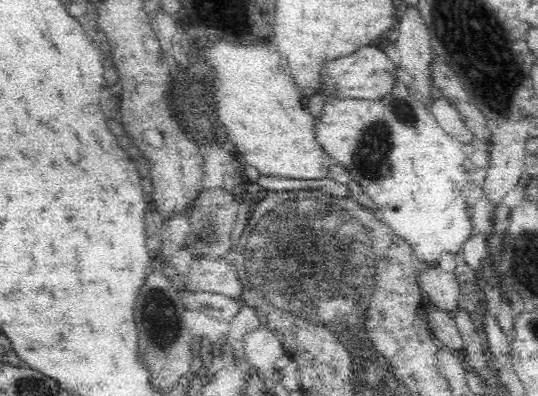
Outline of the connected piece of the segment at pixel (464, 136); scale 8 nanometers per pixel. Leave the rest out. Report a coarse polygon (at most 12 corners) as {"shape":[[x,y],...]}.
{"shape":[[446,98],[434,100],[430,112],[441,128],[463,145],[473,133]]}

